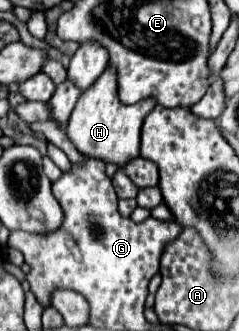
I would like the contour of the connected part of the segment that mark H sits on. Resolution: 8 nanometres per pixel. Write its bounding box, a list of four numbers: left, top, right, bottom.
[68,68,156,166]

